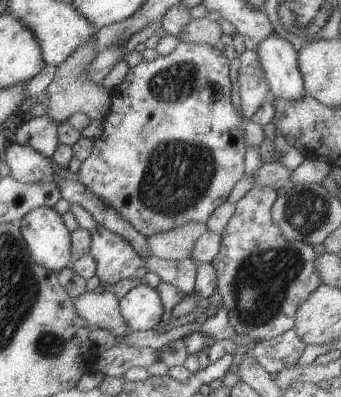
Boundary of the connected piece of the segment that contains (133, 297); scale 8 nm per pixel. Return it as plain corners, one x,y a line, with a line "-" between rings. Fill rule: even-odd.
136,285
119,298
119,311
132,331
153,330
164,309
158,292
149,285

